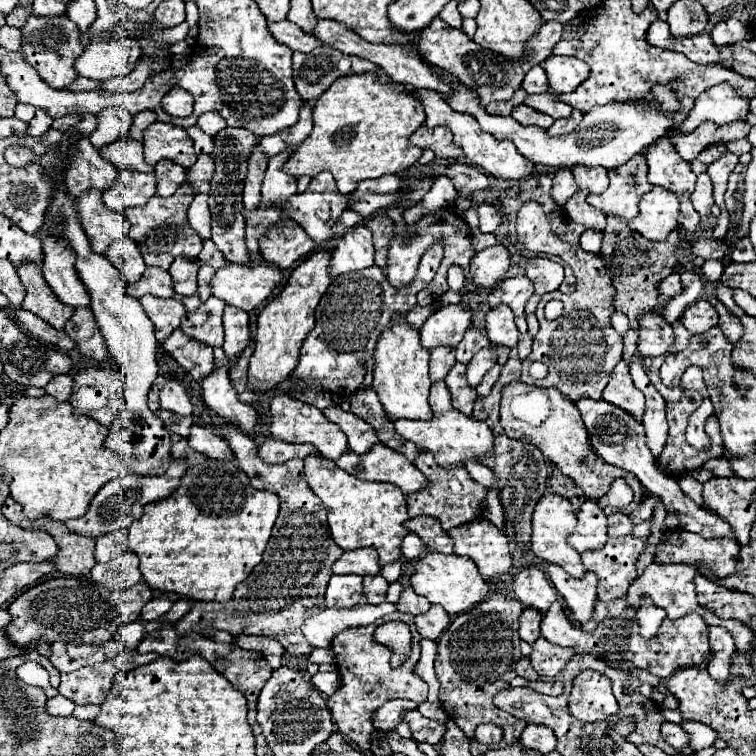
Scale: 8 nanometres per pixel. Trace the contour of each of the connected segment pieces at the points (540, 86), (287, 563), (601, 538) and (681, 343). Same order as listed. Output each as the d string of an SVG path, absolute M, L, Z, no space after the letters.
M532 66L526 76L524 76L524 82L522 82L522 88L528 92L528 94L540 94L540 92L548 92L550 86L548 86L548 78L546 78L546 72L542 70L542 66Z
M226 428L222 434L234 450L240 468L250 478L250 486L276 492L282 502L282 512L278 514L262 562L254 568L246 582L236 588L234 598L226 604L220 604L220 614L216 602L194 602L190 614L176 622L176 630L184 636L190 632L200 632L202 626L214 626L230 632L232 636L256 634L280 642L290 656L306 656L312 648L306 644L300 626L306 616L310 616L312 608L324 606L325 591L333 575L331 566L344 550L332 540L326 510L320 498L314 496L304 482L303 459L294 458L277 465L266 464L256 454L256 444L246 432Z
M586 500L578 512L578 526L568 538L568 544L580 554L586 550L600 550L606 540L606 514L594 500Z
M682 320L674 322L672 328L674 328L674 334L676 334L676 342L674 342L674 346L672 346L670 350L684 350L684 348L690 344L690 340L692 340L694 334L690 334L690 332L682 326Z

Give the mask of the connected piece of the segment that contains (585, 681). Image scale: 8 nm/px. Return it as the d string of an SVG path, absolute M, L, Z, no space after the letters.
M582 670L572 680L570 714L582 722L598 722L618 712L610 680L594 670Z

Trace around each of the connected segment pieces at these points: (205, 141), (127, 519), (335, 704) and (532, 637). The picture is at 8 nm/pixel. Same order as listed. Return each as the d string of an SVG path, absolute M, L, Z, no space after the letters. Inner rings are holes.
M190 126L186 132L188 132L188 136L194 142L196 154L210 154L212 152L212 136L204 134L198 126Z
M172 458L170 464L168 464L168 470L166 474L160 474L160 476L138 476L138 474L126 474L122 478L116 478L116 480L110 480L106 482L100 492L94 496L88 512L80 518L74 518L74 520L68 520L66 526L72 530L72 532L78 532L78 534L84 534L84 536L100 536L100 534L106 534L106 532L114 532L114 530L122 530L122 528L130 528L132 520L138 516L138 504L148 504L148 502L158 502L158 500L166 500L170 498L170 494L176 492L176 488L180 486L180 480L182 476L186 474L188 470L188 464L186 460L182 458Z
M394 612L370 626L356 626L350 630L342 630L340 634L334 636L332 640L332 650L336 654L336 666L342 678L340 688L328 696L328 708L332 712L332 720L338 724L338 730L352 740L354 744L358 744L362 750L368 750L370 746L370 732L374 730L372 726L372 718L370 714L382 706L386 700L390 698L406 698L406 700L414 700L414 702L424 702L426 694L428 694L428 684L414 674L414 666L420 658L420 634L414 626L414 616L412 614L402 614L402 612ZM388 620L402 620L410 626L412 632L412 650L408 654L408 660L404 662L404 666L400 666L398 670L390 668L388 662L392 658L392 648L378 644L374 640L374 630Z
M526 608L520 616L520 638L528 644L534 644L540 636L540 612L534 608Z

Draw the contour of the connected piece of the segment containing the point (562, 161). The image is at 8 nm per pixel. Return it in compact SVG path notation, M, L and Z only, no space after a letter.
M460 84L454 90L456 90L454 96L452 98L446 98L446 100L450 102L450 106L456 112L468 112L468 114L472 114L480 122L482 130L494 134L496 138L508 138L508 140L512 140L516 144L518 152L524 158L528 158L530 162L544 164L544 166L554 166L554 168L574 166L574 164L582 164L582 166L602 166L602 168L622 166L632 156L640 154L646 146L650 146L656 138L664 136L672 128L670 116L680 108L680 104L678 104L678 100L676 100L676 96L672 94L670 88L656 86L652 92L654 92L656 102L660 104L660 108L648 106L646 102L598 106L598 108L592 108L588 114L584 114L584 120L580 122L580 126L574 132L570 132L566 136L550 138L538 126L522 126L514 118L486 114L486 110L480 106L478 96L474 96L474 92L468 90L468 86L462 86Z

